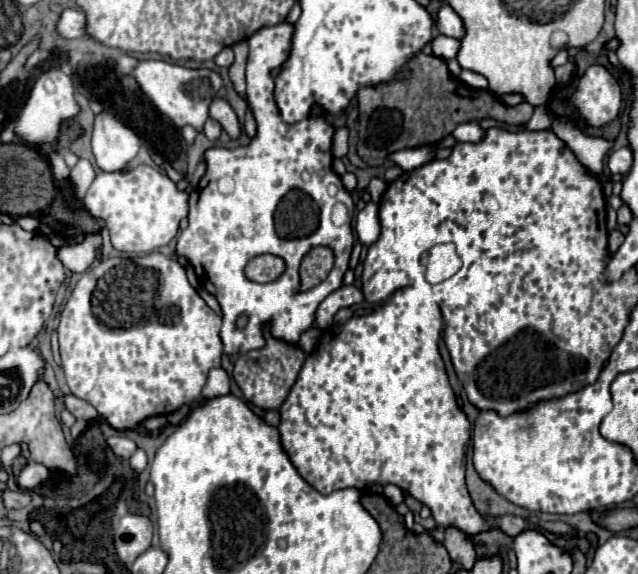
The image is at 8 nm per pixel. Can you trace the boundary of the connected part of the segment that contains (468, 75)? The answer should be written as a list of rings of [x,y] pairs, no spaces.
[[[461,70],[459,78],[467,84],[470,88],[475,88],[475,90],[485,90],[488,88],[488,82],[477,72],[471,72],[471,70]]]

